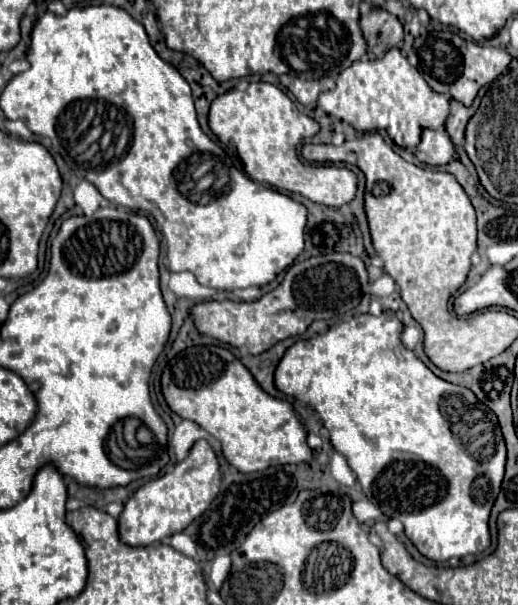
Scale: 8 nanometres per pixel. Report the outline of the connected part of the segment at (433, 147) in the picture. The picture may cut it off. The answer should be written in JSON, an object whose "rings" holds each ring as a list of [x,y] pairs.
{"rings":[[[425,129],[415,155],[421,163],[439,167],[447,165],[453,159],[455,147],[443,129]]]}

